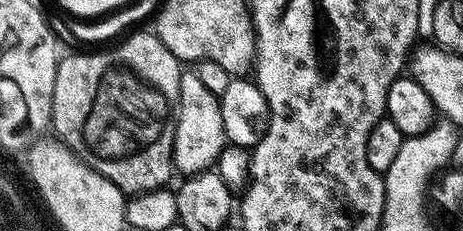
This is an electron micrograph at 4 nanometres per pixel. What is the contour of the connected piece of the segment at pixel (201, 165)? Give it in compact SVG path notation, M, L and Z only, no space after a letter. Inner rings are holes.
M194 71L180 75L180 108L176 119L172 159L177 170L184 175L195 175L211 170L224 150L226 138L222 127L220 99L211 93Z

